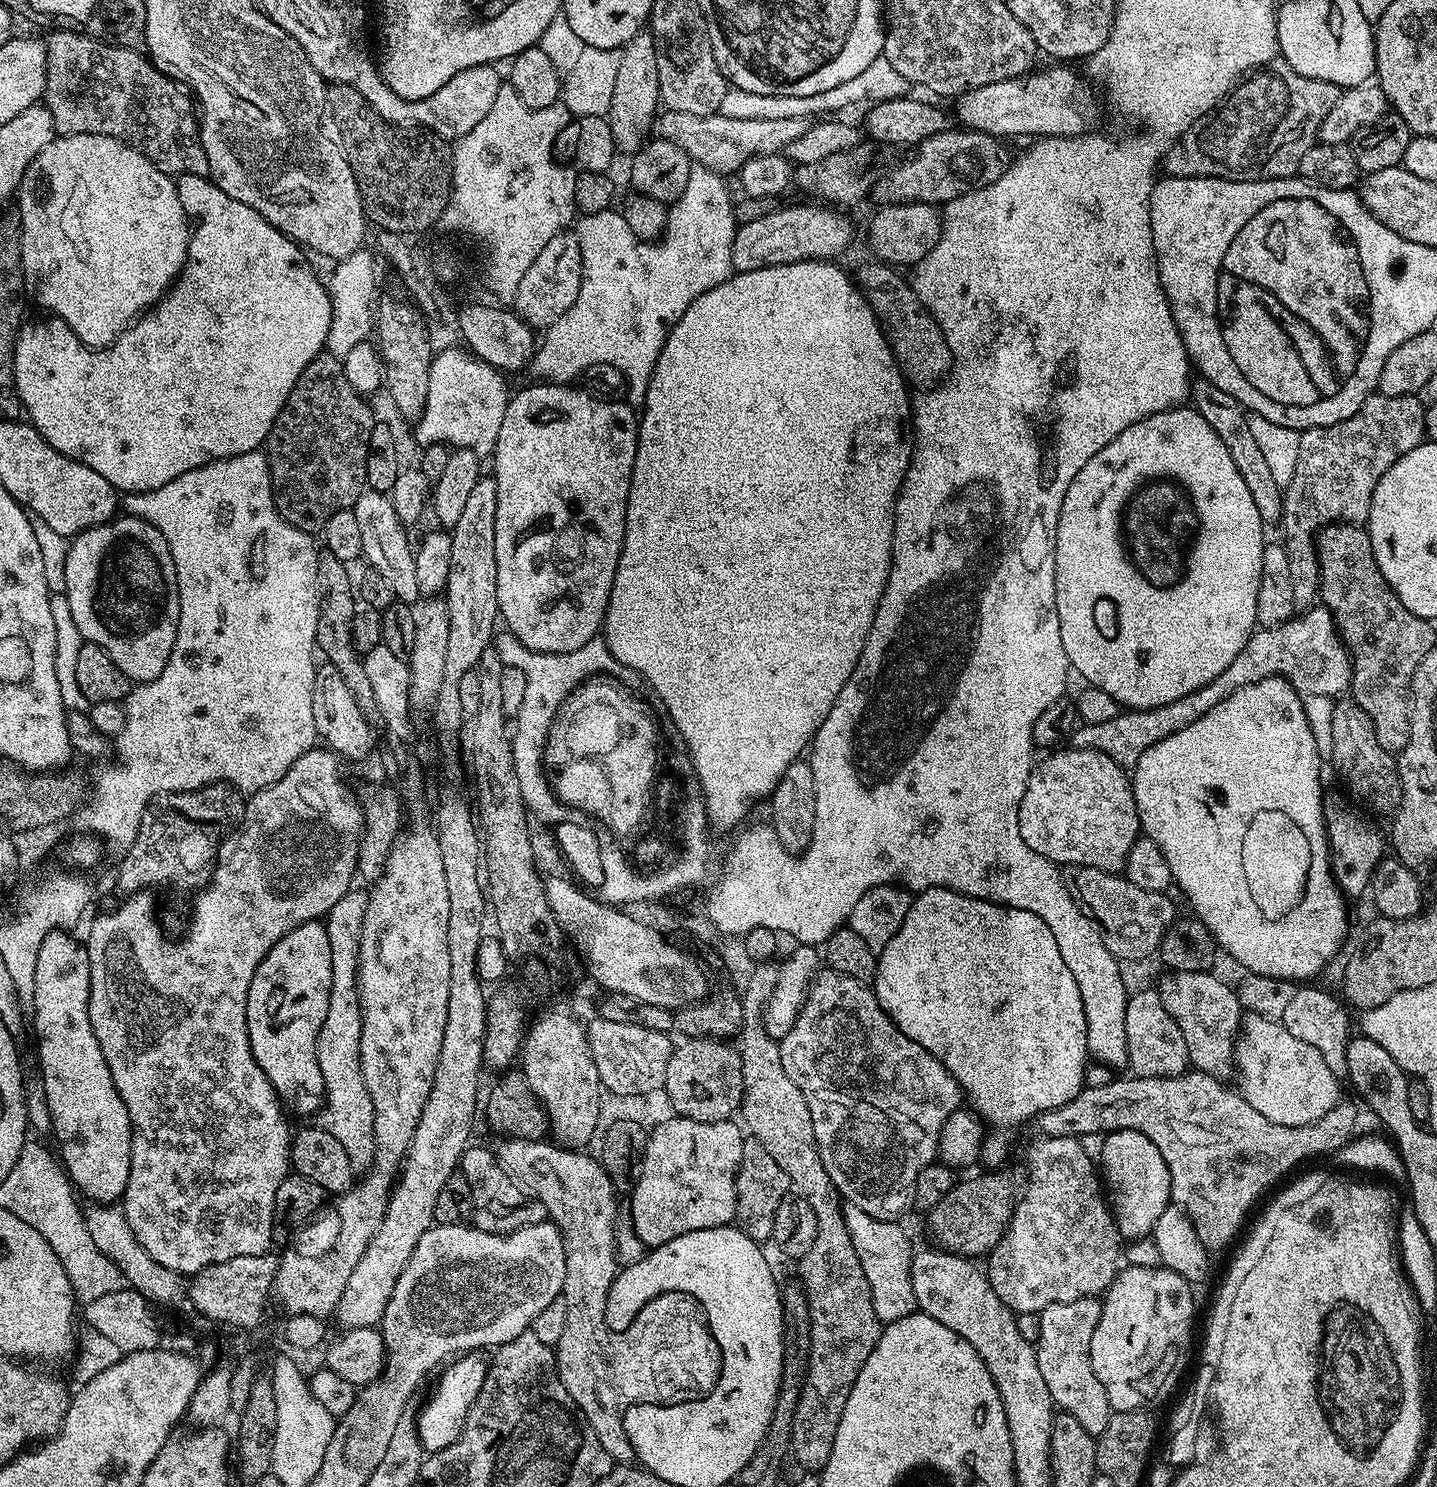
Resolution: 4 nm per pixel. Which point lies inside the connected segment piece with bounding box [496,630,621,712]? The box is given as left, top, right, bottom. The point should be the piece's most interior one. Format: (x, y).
(595, 661)

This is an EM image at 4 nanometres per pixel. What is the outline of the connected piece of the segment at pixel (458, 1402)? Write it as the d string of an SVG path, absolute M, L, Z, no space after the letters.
M457 1355L447 1365L449 1368L445 1367L439 1373L441 1374L440 1381L437 1382L436 1389L432 1392L432 1398L424 1410L422 1408L418 1414L417 1428L425 1453L431 1454L438 1450L446 1450L446 1446L450 1446L462 1434L466 1418L476 1407L478 1390L482 1390L482 1382L486 1382L488 1364L485 1357L483 1360L480 1356L483 1355Z

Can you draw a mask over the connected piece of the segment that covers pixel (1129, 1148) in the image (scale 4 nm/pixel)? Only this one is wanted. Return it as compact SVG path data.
M1118 1130L1120 1136L1114 1135L1113 1132L1107 1133L1104 1141L1107 1142L1108 1148L1102 1146L1102 1154L1098 1161L1100 1168L1108 1164L1108 1169L1102 1172L1102 1180L1104 1184L1112 1180L1112 1187L1106 1190L1110 1197L1110 1211L1121 1237L1128 1242L1151 1237L1158 1218L1162 1218L1162 1214L1170 1207L1172 1198L1170 1170L1166 1166L1166 1158L1162 1158L1162 1154L1158 1154L1158 1146L1154 1146L1154 1142L1150 1142L1150 1138L1146 1138L1146 1134L1140 1133L1136 1136L1138 1132L1138 1130Z

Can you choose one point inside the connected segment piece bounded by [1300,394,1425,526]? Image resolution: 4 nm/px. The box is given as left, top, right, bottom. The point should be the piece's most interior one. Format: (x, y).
(1342, 459)

